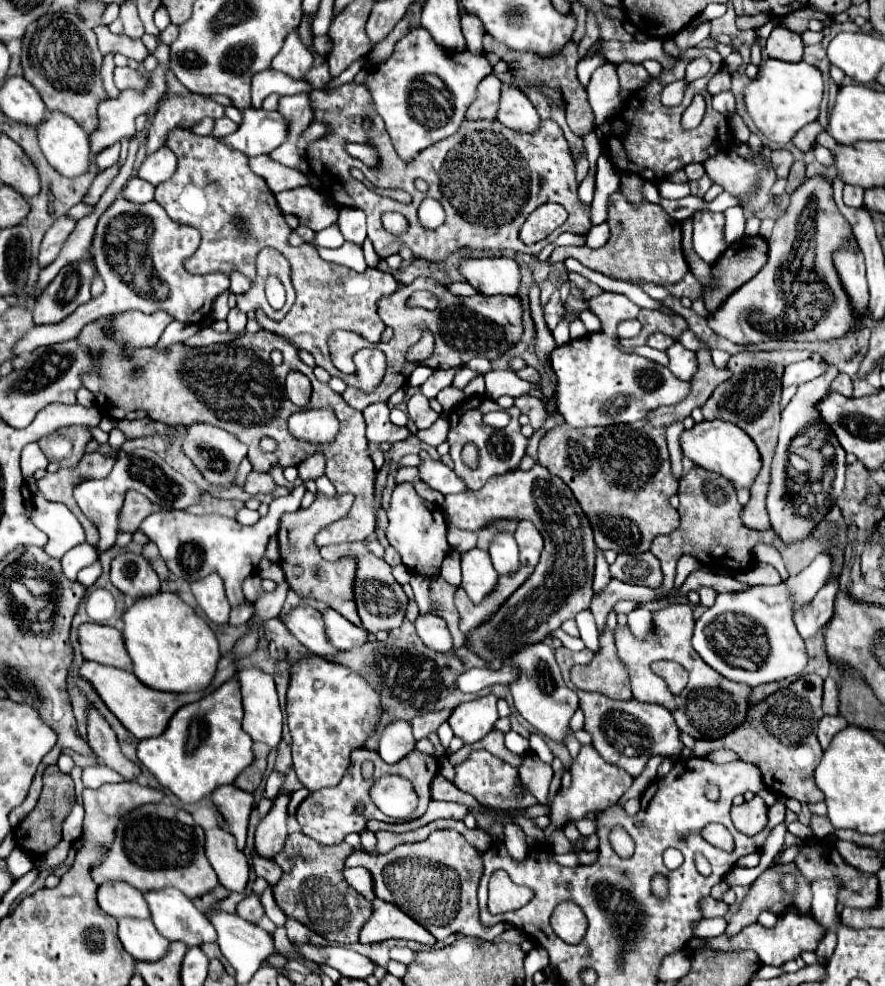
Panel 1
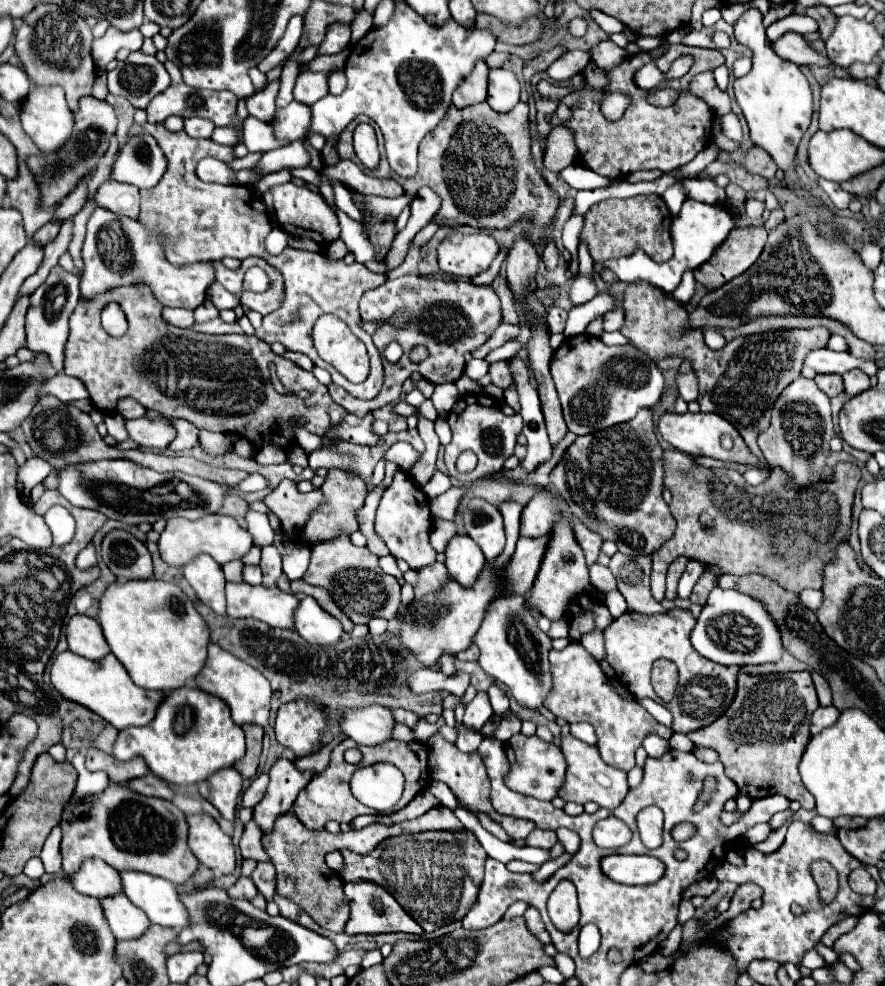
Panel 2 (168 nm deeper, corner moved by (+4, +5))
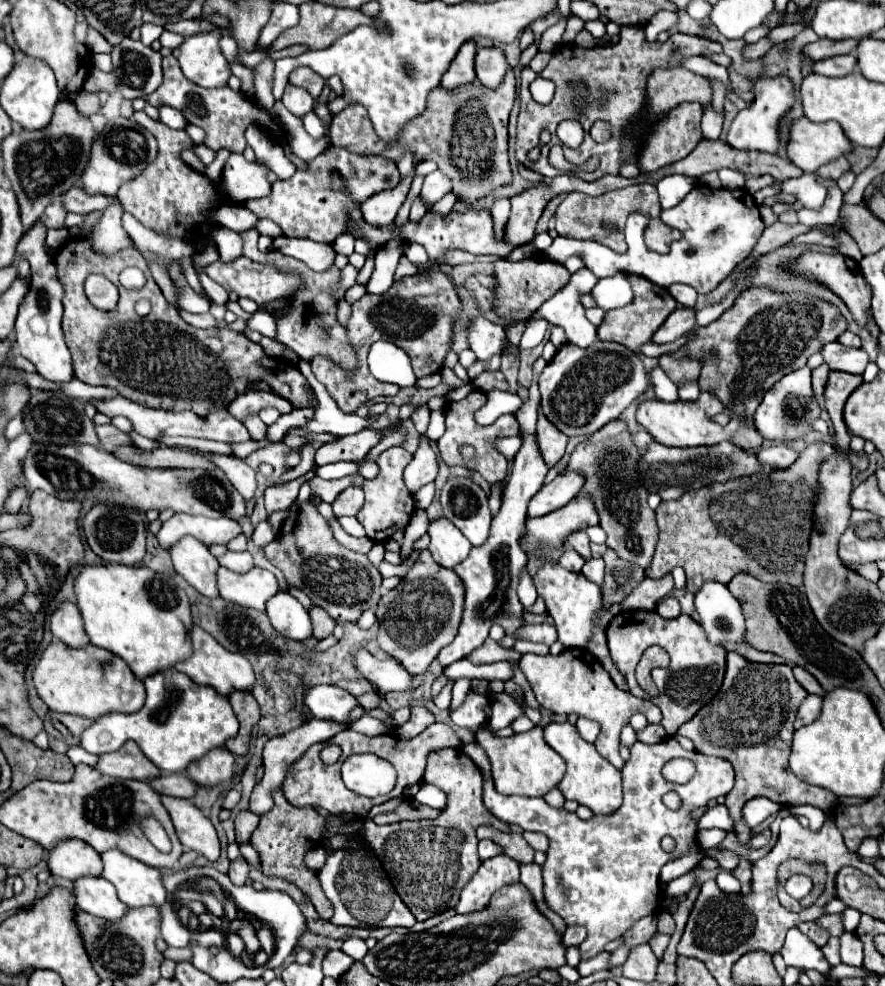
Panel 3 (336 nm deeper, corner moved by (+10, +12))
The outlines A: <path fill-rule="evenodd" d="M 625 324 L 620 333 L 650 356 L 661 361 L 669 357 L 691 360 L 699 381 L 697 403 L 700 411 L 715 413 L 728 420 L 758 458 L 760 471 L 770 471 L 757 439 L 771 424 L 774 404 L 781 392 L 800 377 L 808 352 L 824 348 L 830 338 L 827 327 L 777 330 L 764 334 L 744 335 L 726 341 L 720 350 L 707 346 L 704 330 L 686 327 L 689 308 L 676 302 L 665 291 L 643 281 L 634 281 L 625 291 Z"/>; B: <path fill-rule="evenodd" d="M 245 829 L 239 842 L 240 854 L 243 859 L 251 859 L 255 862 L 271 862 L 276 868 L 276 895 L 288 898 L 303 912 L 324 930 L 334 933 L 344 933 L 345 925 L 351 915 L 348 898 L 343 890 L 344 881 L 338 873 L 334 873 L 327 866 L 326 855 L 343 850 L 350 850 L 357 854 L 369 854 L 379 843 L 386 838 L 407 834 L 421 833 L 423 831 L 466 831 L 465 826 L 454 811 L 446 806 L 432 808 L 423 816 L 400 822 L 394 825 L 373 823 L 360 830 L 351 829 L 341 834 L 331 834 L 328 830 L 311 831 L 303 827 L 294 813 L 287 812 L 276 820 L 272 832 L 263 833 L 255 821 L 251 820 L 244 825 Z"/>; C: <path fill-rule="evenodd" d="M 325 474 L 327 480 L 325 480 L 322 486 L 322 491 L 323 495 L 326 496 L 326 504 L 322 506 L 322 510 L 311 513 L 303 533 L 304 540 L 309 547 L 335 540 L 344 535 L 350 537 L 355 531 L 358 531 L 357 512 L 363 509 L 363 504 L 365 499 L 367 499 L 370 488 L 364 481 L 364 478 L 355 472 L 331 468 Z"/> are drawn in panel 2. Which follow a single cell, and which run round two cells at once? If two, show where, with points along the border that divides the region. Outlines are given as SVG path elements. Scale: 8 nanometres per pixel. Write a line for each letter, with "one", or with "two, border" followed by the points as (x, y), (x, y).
A: one
B: two, border (264, 833), (261, 837), (261, 845), (270, 861)
C: one

